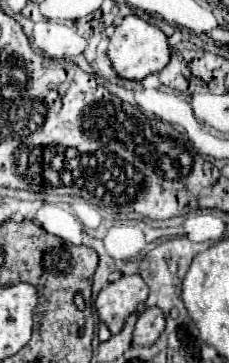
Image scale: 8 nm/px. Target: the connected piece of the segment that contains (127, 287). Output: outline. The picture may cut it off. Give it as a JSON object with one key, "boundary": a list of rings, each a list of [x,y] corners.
{"boundary":[[[122,275],[118,281],[108,283],[96,297],[96,309],[100,321],[104,321],[110,333],[118,333],[130,313],[138,309],[148,297],[148,285],[140,275]]]}

